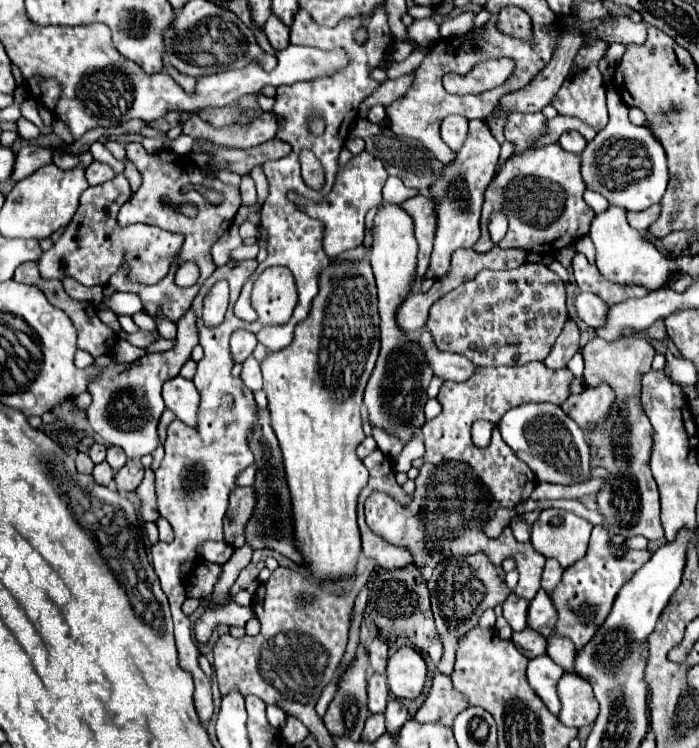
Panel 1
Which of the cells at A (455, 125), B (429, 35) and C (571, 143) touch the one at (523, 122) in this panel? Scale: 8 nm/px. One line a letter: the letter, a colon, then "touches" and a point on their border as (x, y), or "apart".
A: apart
B: apart
C: apart

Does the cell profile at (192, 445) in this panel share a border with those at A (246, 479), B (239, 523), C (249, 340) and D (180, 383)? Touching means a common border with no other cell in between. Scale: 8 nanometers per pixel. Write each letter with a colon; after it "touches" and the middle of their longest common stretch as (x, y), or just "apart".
A: touches (240, 472)
B: touches (225, 514)
C: touches (230, 338)
D: touches (197, 408)

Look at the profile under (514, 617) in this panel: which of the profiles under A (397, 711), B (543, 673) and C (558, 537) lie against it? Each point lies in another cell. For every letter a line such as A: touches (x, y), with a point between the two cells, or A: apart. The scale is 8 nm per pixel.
A: apart
B: apart
C: apart

